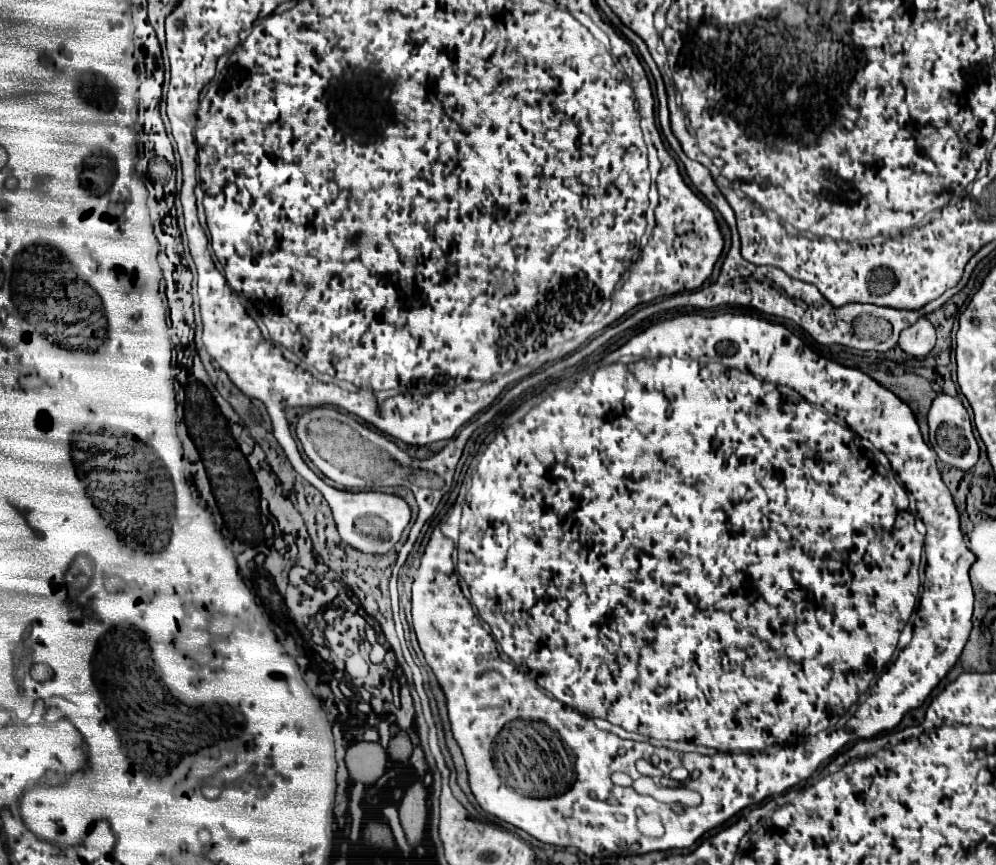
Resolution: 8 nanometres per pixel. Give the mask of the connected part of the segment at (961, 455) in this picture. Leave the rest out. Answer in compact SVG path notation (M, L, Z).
M938 394L930 406L930 412L928 412L928 426L930 426L930 444L936 450L942 464L946 464L950 468L960 468L964 472L976 464L980 448L972 434L968 410L964 408L964 404L958 396Z

